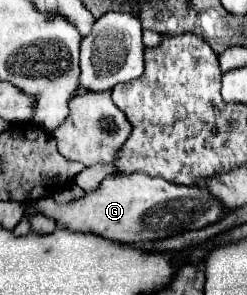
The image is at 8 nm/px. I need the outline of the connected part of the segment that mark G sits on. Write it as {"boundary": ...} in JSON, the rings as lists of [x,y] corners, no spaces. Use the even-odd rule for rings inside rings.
{"boundary":[[[145,174],[105,178],[101,186],[67,204],[57,204],[51,196],[39,198],[37,206],[43,216],[57,222],[57,226],[71,232],[95,234],[119,244],[139,244],[173,236],[185,230],[197,230],[213,224],[223,216],[223,206],[217,200],[207,202],[209,192],[199,186],[177,186],[163,178],[149,178]]]}

